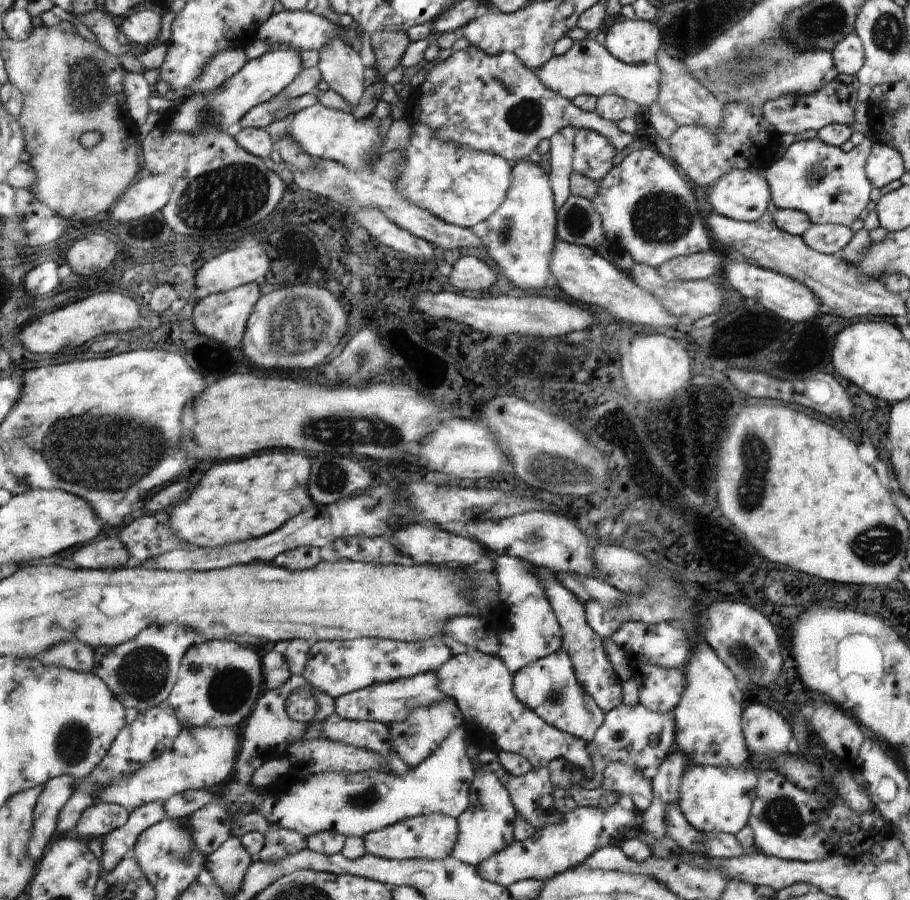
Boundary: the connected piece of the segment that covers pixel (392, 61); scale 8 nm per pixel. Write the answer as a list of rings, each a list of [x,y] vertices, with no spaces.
[[[380,31],[371,34],[371,45],[376,57],[374,68],[379,78],[401,64],[406,47],[411,43],[407,31]]]

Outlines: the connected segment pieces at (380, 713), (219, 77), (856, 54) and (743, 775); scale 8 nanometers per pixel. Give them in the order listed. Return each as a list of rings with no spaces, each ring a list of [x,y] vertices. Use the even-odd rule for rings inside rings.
[[[425,672],[410,679],[377,684],[339,696],[335,699],[335,713],[351,721],[378,721],[389,725],[402,720],[410,711],[413,711],[413,708],[426,706],[442,699],[447,697],[440,692],[436,673]]]
[[[230,49],[229,51],[220,51],[218,55],[212,58],[211,63],[206,65],[204,69],[203,75],[197,80],[196,90],[194,90],[194,95],[196,91],[200,93],[200,91],[210,92],[220,88],[224,83],[227,83],[227,80],[233,78],[235,74],[242,71],[243,68],[248,64],[248,56],[246,56],[246,49]]]
[[[855,31],[846,35],[830,51],[841,73],[854,76],[862,68],[865,59],[864,51],[861,40]]]
[[[757,763],[741,769],[690,764],[680,779],[677,805],[684,818],[698,832],[728,833],[736,836],[751,818],[751,806],[755,800],[755,790],[762,768]]]

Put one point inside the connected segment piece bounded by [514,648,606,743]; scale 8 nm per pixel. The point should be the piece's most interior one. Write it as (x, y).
(548, 686)

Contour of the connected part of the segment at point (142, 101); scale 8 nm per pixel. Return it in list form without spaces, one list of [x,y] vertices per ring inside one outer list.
[[[126,71],[124,86],[136,124],[146,124],[150,118],[151,110],[148,100],[152,98],[152,91],[155,90],[155,86],[150,85],[144,73],[131,71]]]

